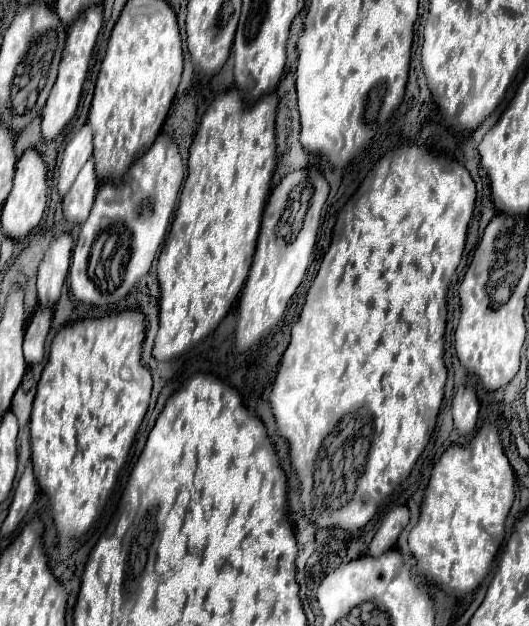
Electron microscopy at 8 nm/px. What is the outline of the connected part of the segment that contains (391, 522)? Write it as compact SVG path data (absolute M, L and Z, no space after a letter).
M396 506L392 508L384 518L382 524L374 536L374 540L370 542L370 556L380 556L382 552L394 548L400 532L404 530L404 526L410 520L410 512L406 506Z

